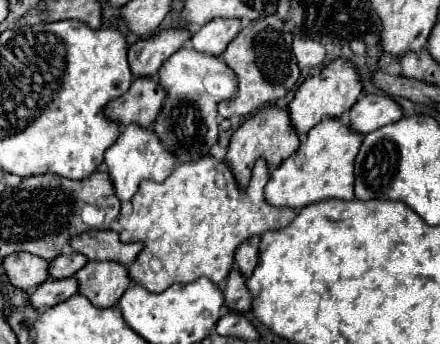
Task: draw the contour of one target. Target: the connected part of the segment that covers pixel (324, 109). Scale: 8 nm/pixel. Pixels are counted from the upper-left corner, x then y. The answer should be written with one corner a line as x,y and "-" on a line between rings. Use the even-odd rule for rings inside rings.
334,60
330,66
326,66
320,74
314,74
312,78
308,78
296,92
294,100
288,104
288,112
290,112
290,120
292,126
296,130
298,136
308,134
310,128
314,128
318,122
322,122
324,118
342,118
358,100
362,90
360,78
356,74
356,70
352,70
350,62
340,62

